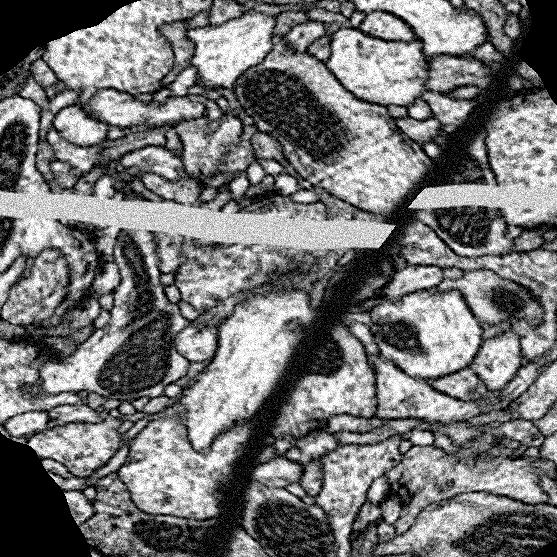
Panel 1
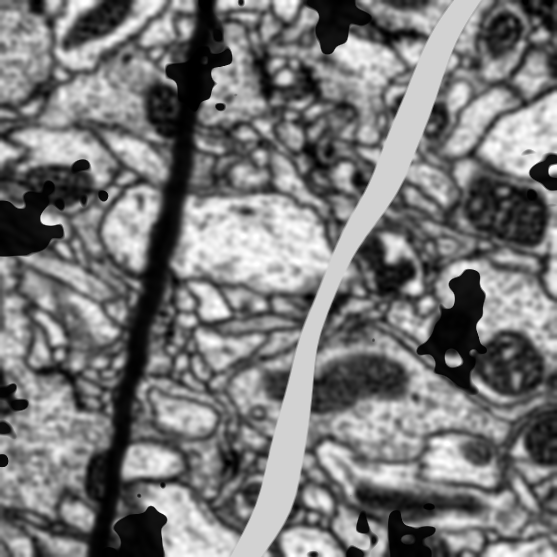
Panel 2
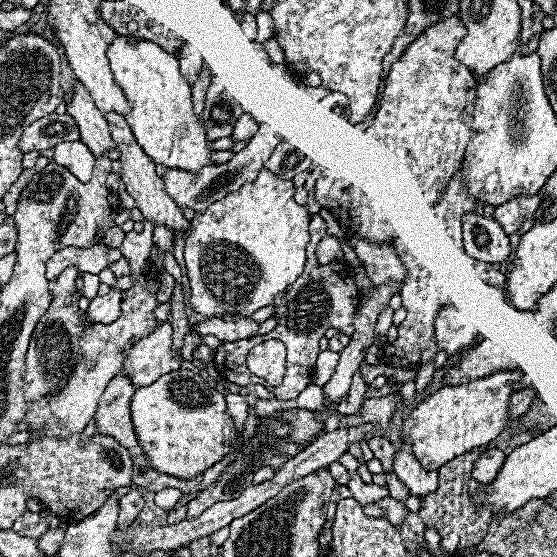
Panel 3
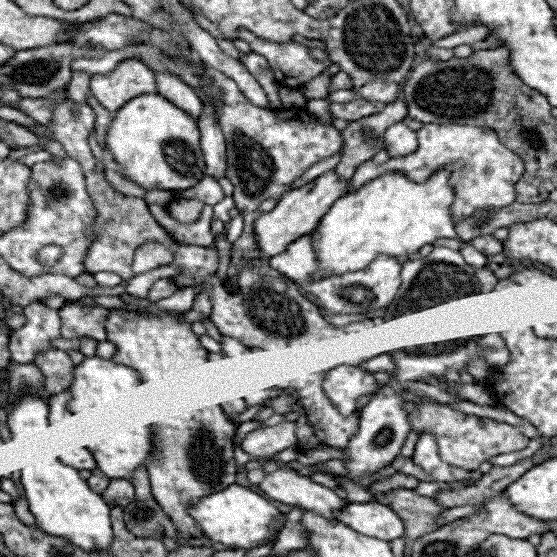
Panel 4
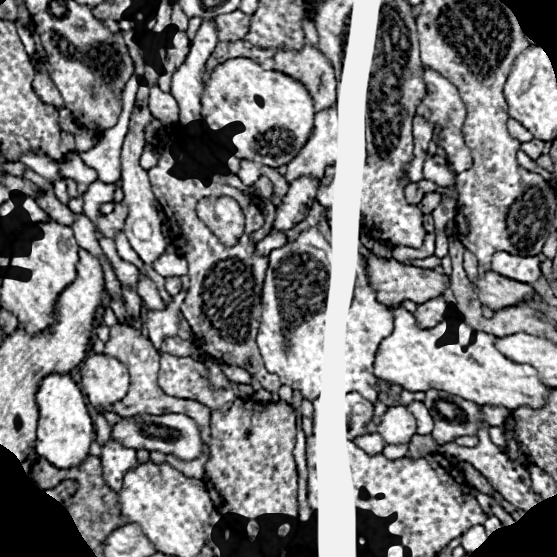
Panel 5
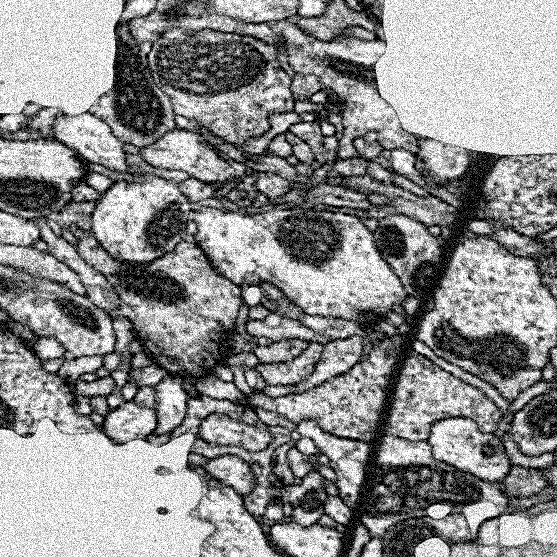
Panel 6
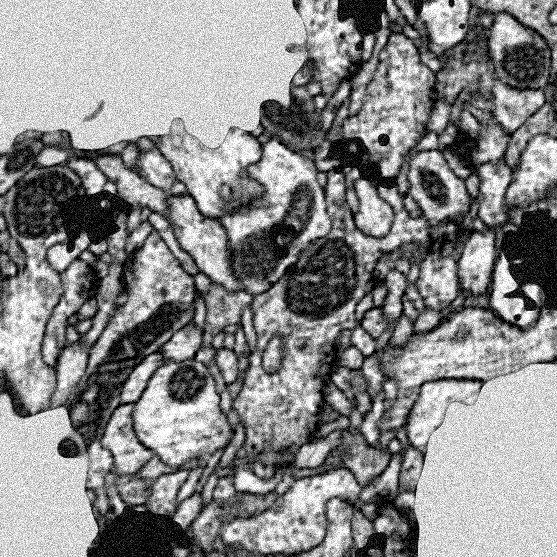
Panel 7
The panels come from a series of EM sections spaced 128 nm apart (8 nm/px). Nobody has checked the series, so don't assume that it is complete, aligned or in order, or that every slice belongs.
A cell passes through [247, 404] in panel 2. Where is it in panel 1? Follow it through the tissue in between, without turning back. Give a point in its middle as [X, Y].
[39, 294]

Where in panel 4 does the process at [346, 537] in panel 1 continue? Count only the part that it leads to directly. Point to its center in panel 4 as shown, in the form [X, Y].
[292, 64]

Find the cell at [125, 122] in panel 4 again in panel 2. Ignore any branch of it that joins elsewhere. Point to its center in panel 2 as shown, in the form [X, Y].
[147, 227]

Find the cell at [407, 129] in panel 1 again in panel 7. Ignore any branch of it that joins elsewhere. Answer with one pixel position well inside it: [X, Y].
[366, 461]

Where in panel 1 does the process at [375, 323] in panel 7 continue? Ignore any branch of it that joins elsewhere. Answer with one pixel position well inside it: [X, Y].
[263, 146]

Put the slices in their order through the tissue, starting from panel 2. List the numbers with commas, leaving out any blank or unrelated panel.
2, 6, 3, 5, 7, 4, 1

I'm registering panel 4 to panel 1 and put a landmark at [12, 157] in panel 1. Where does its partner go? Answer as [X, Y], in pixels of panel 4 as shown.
[459, 539]

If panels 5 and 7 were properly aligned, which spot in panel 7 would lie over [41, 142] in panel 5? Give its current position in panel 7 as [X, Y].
[391, 508]

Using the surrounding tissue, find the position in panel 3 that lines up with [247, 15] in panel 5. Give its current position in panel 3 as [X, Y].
[116, 499]

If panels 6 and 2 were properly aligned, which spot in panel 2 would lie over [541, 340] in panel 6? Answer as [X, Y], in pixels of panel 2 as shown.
[545, 354]

